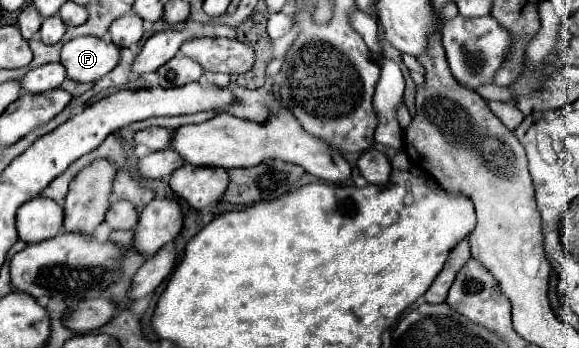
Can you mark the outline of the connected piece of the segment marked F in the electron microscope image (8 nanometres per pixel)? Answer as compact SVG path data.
M76 37L62 47L62 59L60 63L66 69L66 77L78 83L94 83L102 79L108 71L112 71L120 61L120 49L112 45L110 41L98 39L98 37Z

